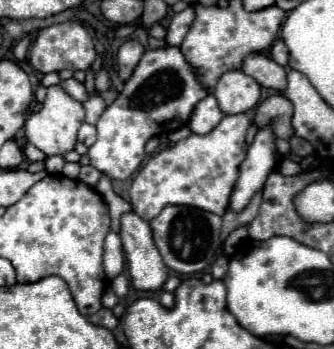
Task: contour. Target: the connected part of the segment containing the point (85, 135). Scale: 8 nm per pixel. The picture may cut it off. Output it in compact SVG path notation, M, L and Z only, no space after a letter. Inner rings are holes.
M84 123L78 131L78 141L82 141L86 147L90 147L96 141L96 127L90 123Z

